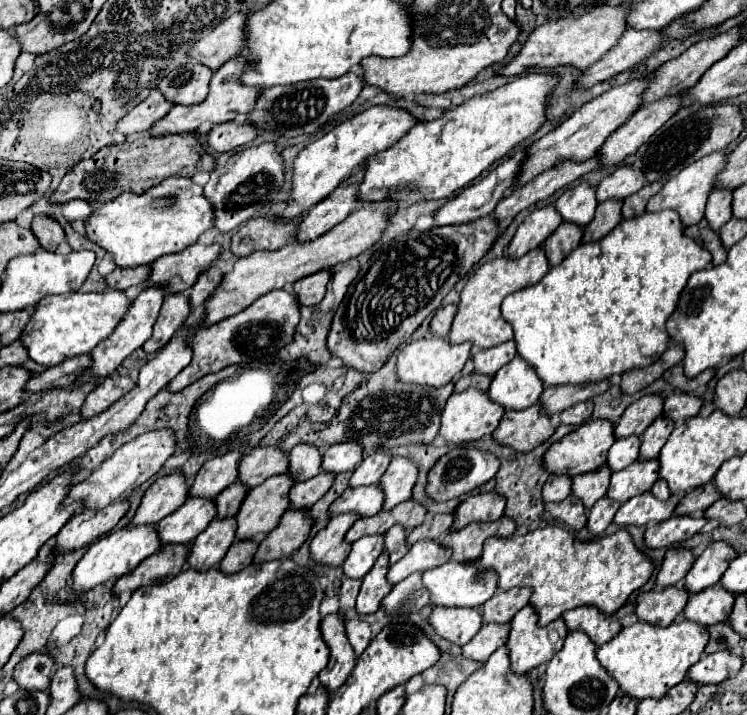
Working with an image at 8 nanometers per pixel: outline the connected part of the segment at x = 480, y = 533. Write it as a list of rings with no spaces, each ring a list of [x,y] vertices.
[[[501,516],[495,522],[475,522],[475,524],[469,524],[467,528],[461,528],[461,530],[445,536],[443,544],[453,550],[453,560],[469,562],[469,560],[477,560],[481,556],[483,542],[489,536],[509,538],[509,536],[513,536],[515,528],[517,528],[517,524],[511,518]]]

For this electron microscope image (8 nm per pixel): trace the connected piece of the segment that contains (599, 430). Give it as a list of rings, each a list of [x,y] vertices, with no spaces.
[[[591,420],[585,422],[583,426],[579,426],[577,430],[569,432],[563,440],[555,442],[547,454],[545,454],[545,468],[551,474],[567,474],[567,476],[577,476],[577,474],[585,474],[591,472],[599,466],[605,464],[607,460],[607,452],[615,442],[615,426],[611,420]]]

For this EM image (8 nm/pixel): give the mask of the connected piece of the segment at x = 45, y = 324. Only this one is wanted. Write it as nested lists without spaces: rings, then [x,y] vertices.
[[[107,290],[99,294],[63,294],[63,296],[47,296],[39,300],[39,304],[31,312],[31,320],[19,334],[21,344],[25,346],[29,358],[41,366],[61,364],[65,358],[89,354],[101,340],[105,340],[119,320],[129,310],[129,300],[123,292]]]

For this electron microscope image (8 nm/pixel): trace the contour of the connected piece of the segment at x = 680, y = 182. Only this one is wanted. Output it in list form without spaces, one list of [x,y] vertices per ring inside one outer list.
[[[725,150],[725,152],[713,152],[713,154],[697,160],[697,164],[691,164],[691,166],[683,168],[675,178],[667,180],[665,186],[649,200],[647,210],[649,210],[649,212],[659,212],[659,210],[671,208],[671,210],[677,210],[677,212],[679,212],[685,228],[697,224],[697,222],[703,218],[703,214],[705,214],[707,198],[709,198],[709,194],[713,192],[713,188],[715,188],[715,184],[717,184],[717,174],[719,174],[719,172],[723,170],[723,166],[727,164],[727,156],[729,156],[727,150]]]

